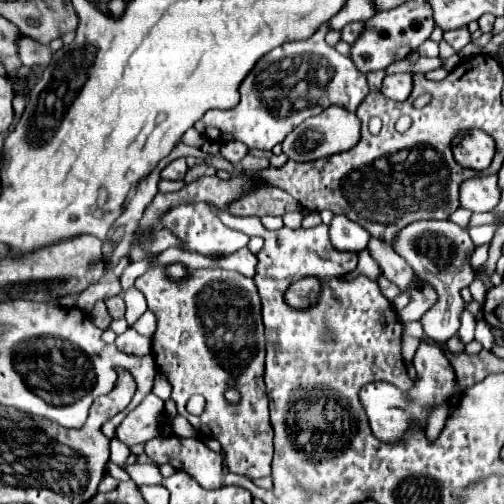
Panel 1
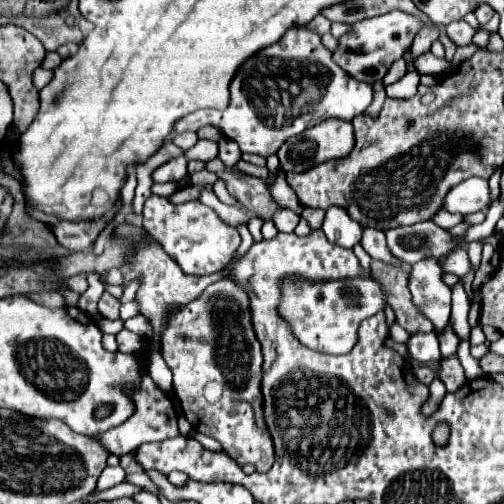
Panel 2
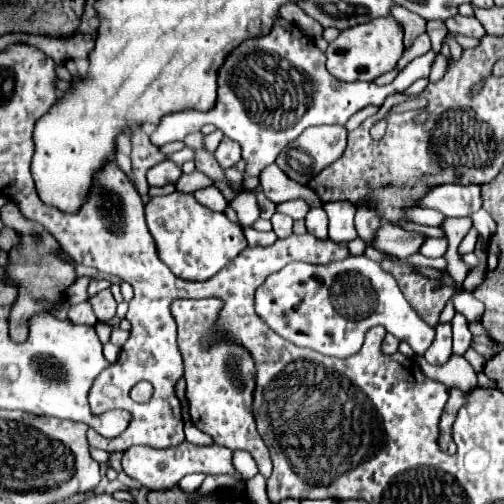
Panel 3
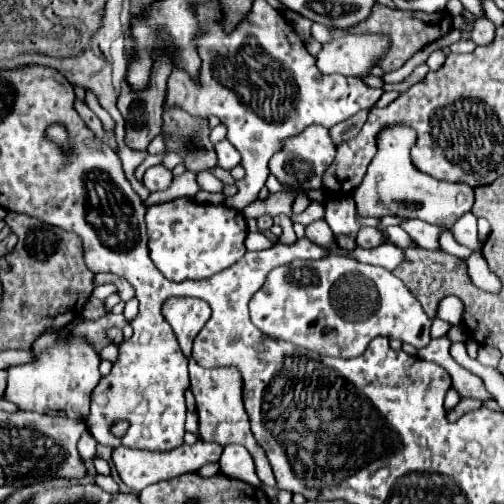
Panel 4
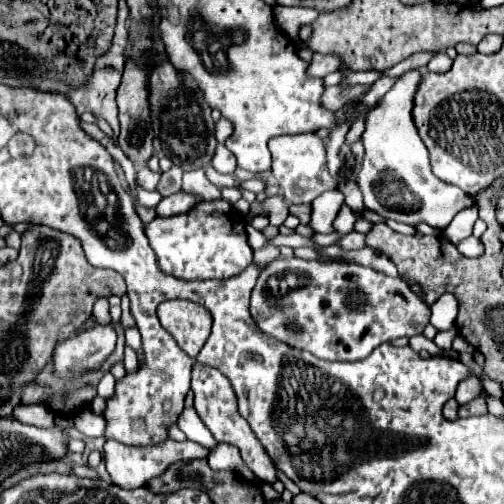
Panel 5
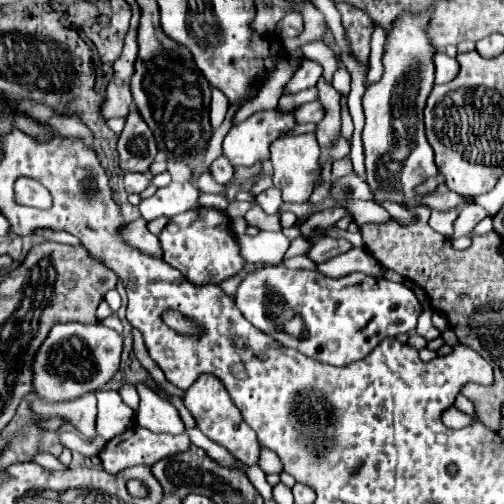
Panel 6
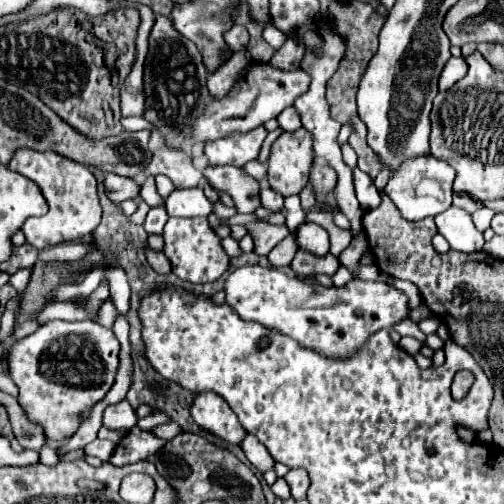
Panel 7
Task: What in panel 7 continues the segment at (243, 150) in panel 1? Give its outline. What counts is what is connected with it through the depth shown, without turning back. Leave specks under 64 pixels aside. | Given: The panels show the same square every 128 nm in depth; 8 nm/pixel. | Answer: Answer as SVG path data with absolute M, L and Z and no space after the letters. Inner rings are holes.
M208 166L204 170L206 180L234 198L238 212L252 212L260 202L260 184L236 166Z

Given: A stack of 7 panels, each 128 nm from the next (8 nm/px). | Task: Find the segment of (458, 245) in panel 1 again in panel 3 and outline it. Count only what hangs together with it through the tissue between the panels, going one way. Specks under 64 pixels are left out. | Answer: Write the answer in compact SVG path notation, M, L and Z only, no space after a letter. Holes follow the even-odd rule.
M382 224L380 232L376 232L374 248L390 252L398 258L410 258L412 254L418 254L424 240L426 240L426 236L420 232L404 230L400 226L392 226L392 224ZM452 354L448 358L448 362L442 364L442 366L428 364L424 356L415 355L415 360L428 378L446 384L448 388L460 388L462 392L468 392L468 390L476 388L476 372L466 362L464 356Z

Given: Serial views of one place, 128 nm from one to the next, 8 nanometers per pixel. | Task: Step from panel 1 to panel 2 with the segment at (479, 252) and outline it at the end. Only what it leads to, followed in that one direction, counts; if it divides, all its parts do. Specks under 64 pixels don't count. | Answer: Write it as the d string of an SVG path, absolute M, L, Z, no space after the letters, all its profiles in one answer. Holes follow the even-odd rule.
M458 248L458 250L450 252L450 254L440 262L440 266L442 266L444 272L456 274L456 276L464 282L464 290L466 290L468 300L471 302L473 295L472 280L474 280L476 270L474 270L472 264L470 264L470 258L468 258L468 254L466 254L466 248Z

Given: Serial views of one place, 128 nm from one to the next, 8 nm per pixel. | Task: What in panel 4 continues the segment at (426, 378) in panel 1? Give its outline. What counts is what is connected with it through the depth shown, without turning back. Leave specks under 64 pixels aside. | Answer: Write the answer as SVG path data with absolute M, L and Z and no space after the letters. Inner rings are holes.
M330 254L324 260L294 260L286 266L274 268L268 274L264 286L250 300L250 318L254 326L258 326L268 336L334 358L360 356L370 344L370 340L376 336L396 338L420 350L430 342L430 324L432 324L432 320L424 314L418 300L408 292L402 280L396 278L390 270L372 264L362 264L354 258L336 256L336 254Z

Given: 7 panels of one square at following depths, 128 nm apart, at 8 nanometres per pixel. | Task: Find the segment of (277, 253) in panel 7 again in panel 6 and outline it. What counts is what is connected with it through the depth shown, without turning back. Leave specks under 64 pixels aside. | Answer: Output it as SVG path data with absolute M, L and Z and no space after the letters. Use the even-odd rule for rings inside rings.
M296 238L296 240L292 240L292 244L290 244L290 248L288 248L288 252L286 252L286 258L290 258L290 256L296 256L296 254L306 254L310 250L310 242L306 240L306 238Z

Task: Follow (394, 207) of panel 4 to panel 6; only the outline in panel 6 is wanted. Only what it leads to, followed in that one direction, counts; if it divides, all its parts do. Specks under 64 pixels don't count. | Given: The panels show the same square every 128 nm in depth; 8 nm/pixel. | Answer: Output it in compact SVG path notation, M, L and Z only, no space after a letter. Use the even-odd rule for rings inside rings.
M404 12L394 24L394 32L388 34L384 46L384 74L378 84L366 88L362 96L362 108L366 116L366 124L362 130L364 156L366 156L366 182L374 194L374 200L380 204L384 200L392 200L396 204L406 204L410 210L418 206L428 206L430 210L446 212L468 204L468 200L444 184L440 184L430 196L420 198L416 188L424 184L430 176L436 176L434 152L424 136L422 110L424 100L434 84L434 48L428 44L426 36L428 14L410 14Z

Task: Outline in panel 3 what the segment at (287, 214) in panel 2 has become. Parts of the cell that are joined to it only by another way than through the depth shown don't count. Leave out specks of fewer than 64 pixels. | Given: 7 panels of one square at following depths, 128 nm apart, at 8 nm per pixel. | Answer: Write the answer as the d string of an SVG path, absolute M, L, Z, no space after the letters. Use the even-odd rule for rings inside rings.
M276 212L270 222L272 222L272 230L276 232L278 238L286 238L286 236L292 234L292 222L294 220L290 216L284 216L284 214L278 214Z

